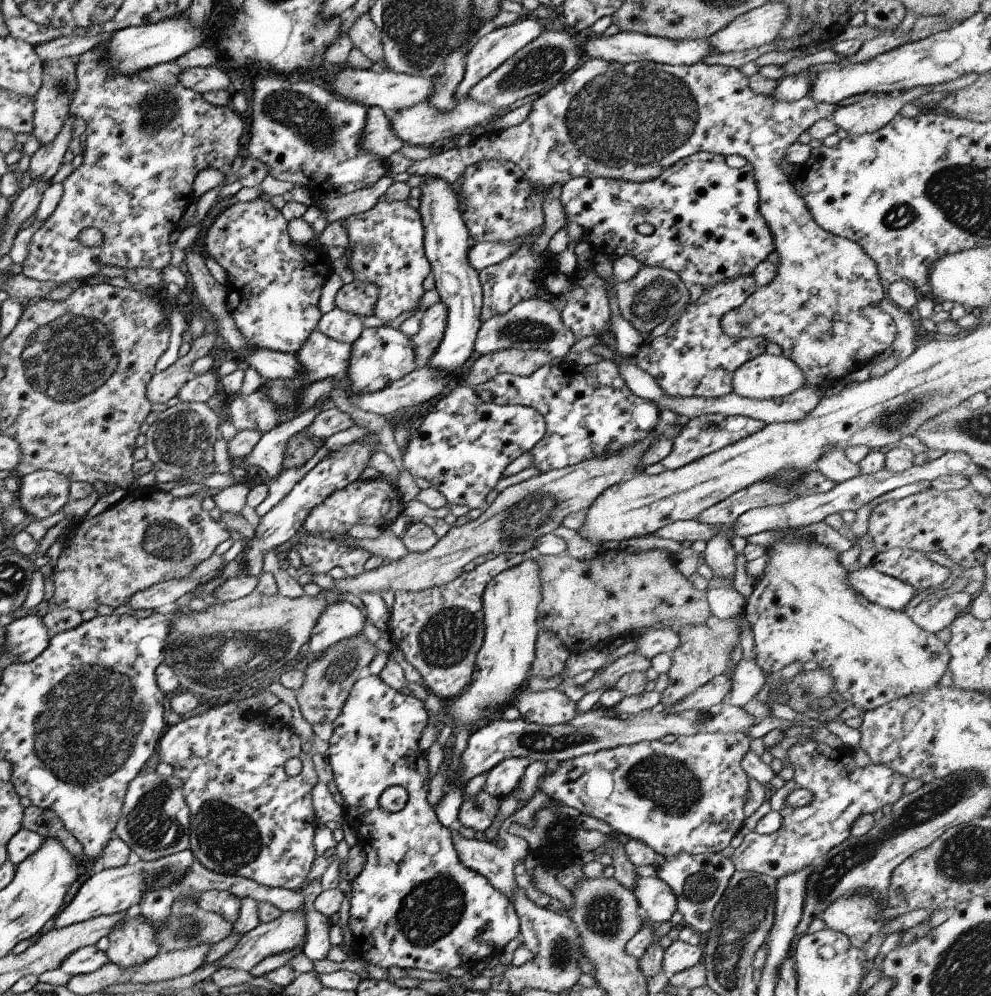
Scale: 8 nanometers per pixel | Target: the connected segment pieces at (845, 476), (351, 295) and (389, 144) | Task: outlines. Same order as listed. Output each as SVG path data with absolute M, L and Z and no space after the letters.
M831 448L829 452L821 454L818 458L814 468L835 485L861 475L859 466L847 460L844 456L844 450L839 450L839 448Z
M353 280L337 290L334 307L361 318L367 318L373 313L375 298L377 298L377 288L369 283Z
M377 106L368 108L359 146L365 152L373 152L375 156L385 160L401 148L402 144L403 142L393 134L393 130L389 127L389 120L383 110Z

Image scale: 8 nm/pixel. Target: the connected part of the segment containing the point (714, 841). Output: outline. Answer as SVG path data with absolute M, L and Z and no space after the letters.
M715 732L677 736L671 744L653 740L620 745L562 761L555 770L542 774L537 780L537 789L553 803L559 802L577 809L582 815L605 822L611 830L645 844L661 857L719 853L729 846L745 820L743 802L749 778L740 763L748 752L750 740L741 732Z

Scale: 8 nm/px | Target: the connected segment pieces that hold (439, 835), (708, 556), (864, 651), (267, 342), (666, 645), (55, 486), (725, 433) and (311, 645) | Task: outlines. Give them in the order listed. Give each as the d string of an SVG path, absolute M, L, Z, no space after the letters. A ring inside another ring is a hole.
M366 676L359 678L355 684L352 685L351 691L345 700L341 712L337 718L332 721L332 734L328 739L327 756L329 766L333 773L333 782L337 793L341 795L343 800L342 809L344 813L344 820L355 829L360 836L359 845L362 847L365 854L365 864L361 868L361 872L353 878L351 882L351 899L349 900L349 919L348 928L352 935L354 951L356 955L363 961L369 964L375 964L381 969L393 966L401 970L417 969L429 972L444 972L447 969L457 968L457 966L465 966L469 963L476 962L485 956L498 956L504 946L514 938L519 938L519 918L514 912L511 902L495 888L481 874L467 869L461 865L457 859L457 852L453 848L452 836L447 830L441 826L436 820L432 807L429 806L426 800L428 793L427 784L427 760L425 754L419 750L417 742L419 741L419 734L421 730L427 726L427 714L423 709L423 704L418 698L413 695L405 696L392 690L386 686L379 676ZM392 785L400 785L407 792L407 802L399 812L386 812L379 806L378 798L386 788Z
M713 534L711 539L707 540L702 559L713 573L713 577L731 578L735 571L735 556L729 536Z
M791 538L789 542L779 540L777 544L771 544L765 554L767 564L761 578L754 581L753 592L745 599L741 614L751 627L754 662L759 669L766 674L778 674L779 670L795 661L805 663L812 660L833 678L833 688L845 702L851 702L864 711L908 693L927 692L927 688L939 684L950 660L946 644L913 624L908 612L882 608L851 590L847 584L847 572L837 561L840 553L828 545Z
M257 197L250 202L237 202L226 207L205 232L203 242L207 256L227 272L227 282L224 284L226 310L247 344L261 350L294 355L316 329L322 316L318 310L319 294L332 269L332 262L321 252L319 244L309 246L291 242L287 224L279 210L266 199Z
M651 628L651 630L644 633L635 640L636 647L633 652L651 660L654 656L660 653L670 653L675 649L679 643L678 634L675 634L669 628Z
M37 470L18 479L16 506L24 510L28 519L43 520L57 513L67 502L69 481L51 470Z
M709 414L685 420L685 426L681 427L677 436L671 438L671 452L656 464L645 466L642 473L659 475L661 472L682 468L707 454L711 454L711 452L716 452L741 438L745 438L745 436L754 434L757 430L761 430L763 426L766 425L763 422L759 422L759 420L740 415L723 416L721 414ZM705 425L709 425L711 428L709 430L702 430L702 427Z
M343 600L327 606L311 632L311 638L306 644L307 652L319 654L341 640L361 635L365 622L363 613Z

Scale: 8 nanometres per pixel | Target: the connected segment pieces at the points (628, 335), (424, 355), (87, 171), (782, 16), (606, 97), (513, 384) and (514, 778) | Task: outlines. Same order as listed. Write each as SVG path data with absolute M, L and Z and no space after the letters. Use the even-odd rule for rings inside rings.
M607 288L609 292L609 308L611 308L611 316L609 316L609 330L611 330L612 335L616 342L617 353L625 355L635 355L638 350L643 336L641 336L637 331L635 331L627 320L624 320L623 316L619 314L617 310L617 304L615 300L615 290L614 288Z
M438 301L419 315L419 318L419 332L415 336L409 337L417 369L425 367L425 362L429 360L429 356L435 352L441 342L447 318L445 304Z
M91 48L78 57L76 63L77 88L75 88L75 98L69 104L68 116L79 116L86 125L86 130L84 131L85 144L83 144L81 155L83 162L61 182L61 185L63 185L61 200L57 202L57 206L55 206L55 210L53 210L51 216L31 236L27 258L21 262L21 266L23 267L21 273L24 276L38 281L51 281L55 284L62 285L65 282L75 280L85 282L89 277L98 274L99 269L105 266L116 266L124 269L151 268L160 270L169 265L170 252L172 250L172 246L169 243L169 235L178 230L179 220L194 200L191 184L197 172L206 170L207 168L213 168L213 170L219 170L223 174L230 174L231 163L237 152L239 152L239 139L241 138L241 134L243 134L243 120L240 118L240 114L235 113L230 108L217 108L217 106L208 104L203 100L201 94L197 94L192 89L181 86L179 80L177 80L177 76L181 76L181 70L183 69L170 61L155 64L155 66L145 68L140 72L133 72L131 76L121 76L121 74L113 72L111 68L107 69L107 64L105 64L105 50L101 50L101 48ZM87 228L95 228L101 233L102 238L99 247L84 248L78 246L76 236L81 230Z
M768 2L749 10L725 28L707 38L715 53L743 51L770 44L777 38L783 24L789 18L789 10L781 2Z
M595 58L587 60L582 66L579 66L577 70L571 72L566 79L563 79L553 89L543 92L542 95L536 96L531 99L531 111L527 114L527 118L513 126L507 128L504 131L495 131L481 134L479 137L473 138L470 143L463 147L455 146L445 152L440 152L437 155L429 156L425 160L415 160L409 168L407 168L407 174L416 176L431 176L431 178L439 178L449 184L449 188L453 189L453 194L457 198L457 204L462 207L463 200L461 200L461 181L463 178L465 168L470 165L483 160L503 160L513 162L522 172L522 175L529 180L529 184L533 186L535 192L546 192L555 184L563 185L565 182L576 178L583 177L586 178L597 178L604 177L605 179L613 180L625 180L633 181L637 183L643 183L653 178L657 178L663 170L670 168L673 164L677 163L677 160L684 159L691 154L698 151L711 152L712 154L719 154L720 156L726 157L728 155L736 154L743 157L749 166L753 168L753 178L755 178L757 190L758 190L758 210L759 215L769 232L771 232L773 240L773 248L777 252L777 262L775 264L775 276L773 280L769 280L769 284L757 288L751 296L749 296L739 308L735 311L729 311L725 316L720 318L721 330L727 334L727 336L733 336L733 338L756 338L761 336L761 339L767 340L767 343L772 342L777 344L781 348L781 355L785 358L789 358L793 364L797 364L797 368L803 372L805 376L805 386L809 388L819 388L819 390L825 390L826 392L837 387L840 383L841 378L849 372L855 372L859 366L863 366L869 358L873 359L875 354L879 355L887 347L892 345L893 340L896 336L896 327L894 326L893 320L889 317L889 314L885 314L877 304L883 299L883 288L881 287L880 278L877 275L876 266L873 260L869 259L869 256L862 252L862 249L855 244L855 242L849 241L848 239L831 235L829 232L825 232L815 224L815 220L809 214L809 210L805 208L805 202L801 199L801 196L795 192L795 188L791 184L791 177L785 176L782 169L779 168L779 164L785 158L785 150L793 142L796 142L798 136L807 131L807 128L813 122L817 120L831 119L833 112L837 110L837 105L825 104L825 102L815 102L811 98L803 97L797 101L788 102L787 100L775 100L773 96L762 94L753 94L748 87L748 77L745 76L737 68L730 68L725 66L713 65L708 66L707 64L697 63L691 64L691 66L675 66L675 65L663 65L655 64L653 62L633 62L619 64L619 62L605 62L601 58Z
M569 359L558 366L547 365L527 377L497 374L475 387L483 402L520 405L537 410L545 420L545 434L531 452L531 465L539 474L572 466L583 460L613 454L627 444L643 440L660 422L657 404L635 396L619 376L613 361L580 365Z
M505 758L485 774L482 790L497 799L508 796L515 785L519 784L529 763L530 760L527 758Z

